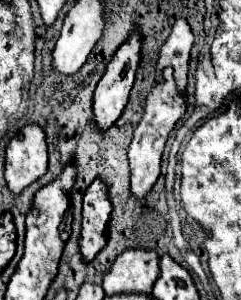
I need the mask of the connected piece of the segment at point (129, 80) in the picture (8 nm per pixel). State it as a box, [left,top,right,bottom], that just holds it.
[94,30,142,128]

